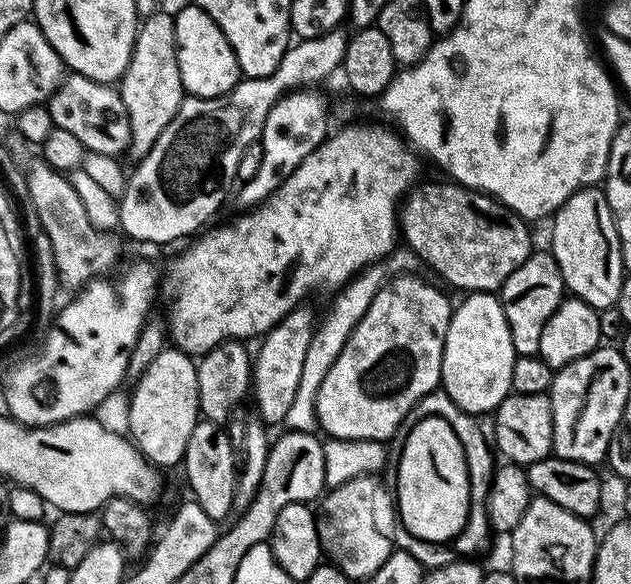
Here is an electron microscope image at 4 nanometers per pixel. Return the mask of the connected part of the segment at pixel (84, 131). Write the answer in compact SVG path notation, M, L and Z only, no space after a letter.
M67 73L58 89L48 99L48 109L55 126L72 132L87 152L125 155L130 148L130 125L121 93L113 85L97 82L83 74Z

